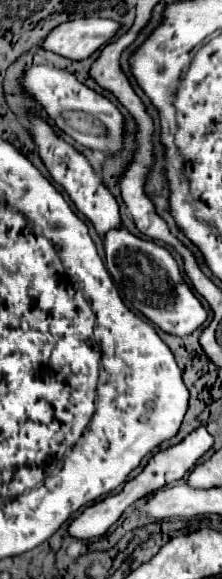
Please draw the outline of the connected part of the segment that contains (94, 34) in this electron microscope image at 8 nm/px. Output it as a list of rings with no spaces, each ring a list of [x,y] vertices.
[[[74,18],[54,28],[42,48],[72,60],[84,60],[114,40],[120,28],[120,22],[108,18]]]

